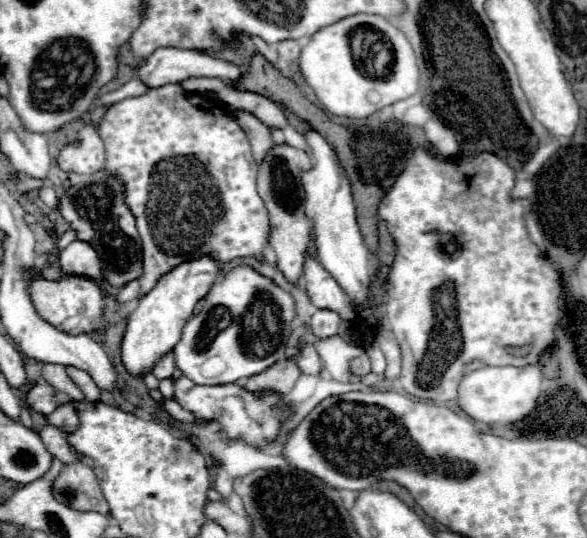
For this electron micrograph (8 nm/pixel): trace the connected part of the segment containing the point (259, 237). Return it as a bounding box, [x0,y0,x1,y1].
[96,84,270,294]

